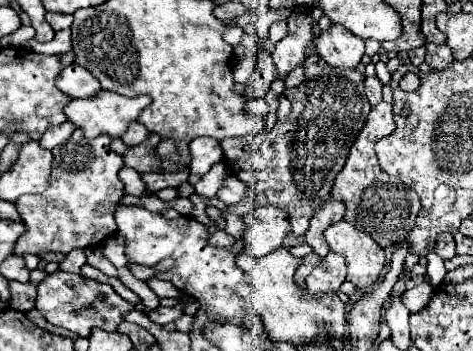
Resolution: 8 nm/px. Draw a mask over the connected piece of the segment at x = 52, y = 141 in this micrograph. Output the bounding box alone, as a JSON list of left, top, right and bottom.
[38,121,76,149]

